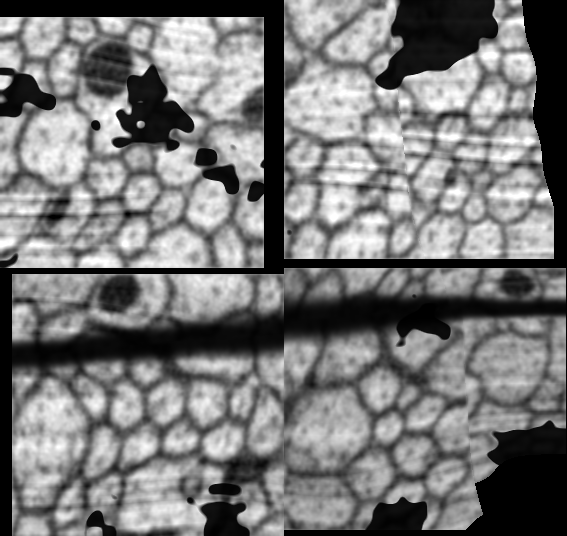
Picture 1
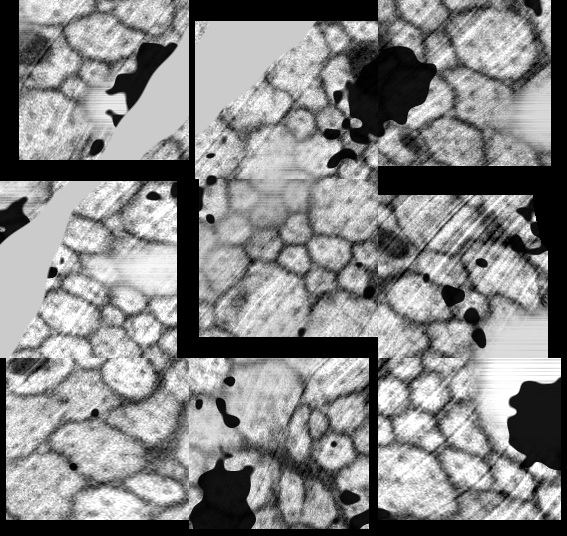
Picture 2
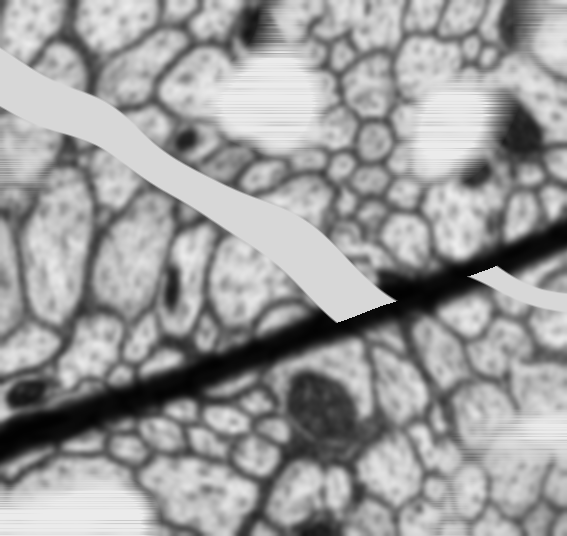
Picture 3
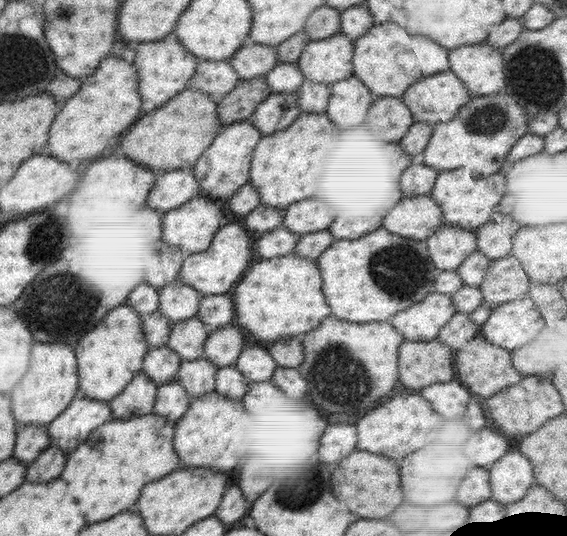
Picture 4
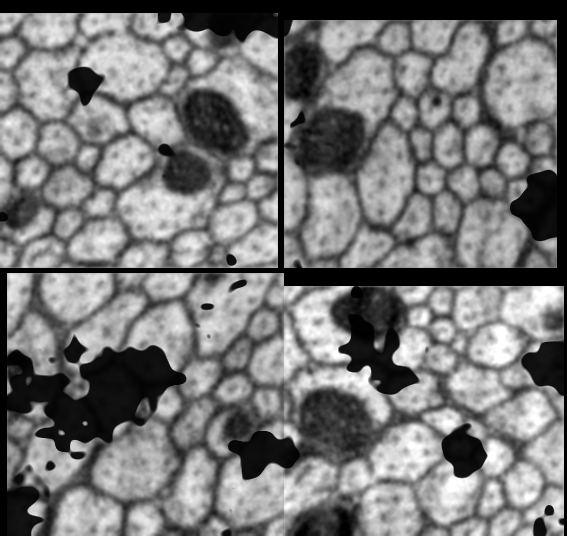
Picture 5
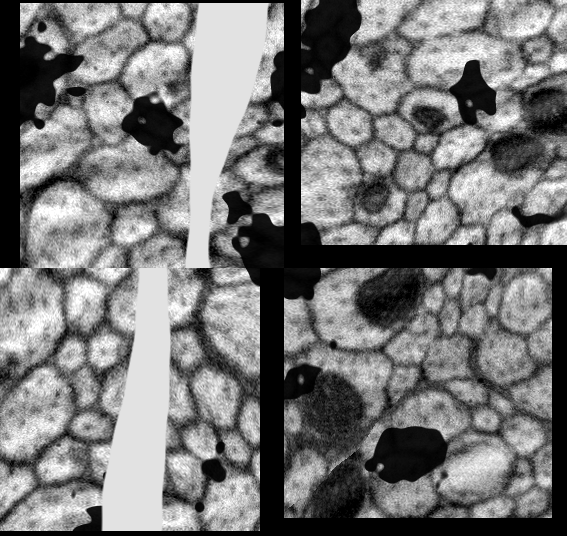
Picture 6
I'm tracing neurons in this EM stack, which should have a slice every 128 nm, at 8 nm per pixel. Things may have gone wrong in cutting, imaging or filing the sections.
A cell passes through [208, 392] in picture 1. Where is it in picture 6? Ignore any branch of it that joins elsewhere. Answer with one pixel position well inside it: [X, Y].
[255, 423]

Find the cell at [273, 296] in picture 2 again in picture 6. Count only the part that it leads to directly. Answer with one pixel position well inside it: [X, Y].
[364, 305]

